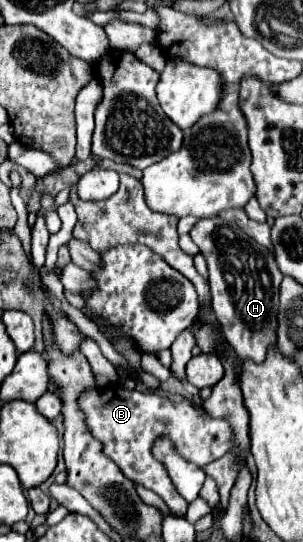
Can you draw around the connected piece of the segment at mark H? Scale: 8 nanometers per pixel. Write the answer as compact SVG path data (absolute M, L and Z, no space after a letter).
M218 216L198 220L190 230L190 236L208 262L212 310L222 326L226 342L240 360L264 362L268 350L276 344L278 294L284 278L278 270L274 254L264 250L258 242L252 242L252 238L248 238L236 222L224 222Z

